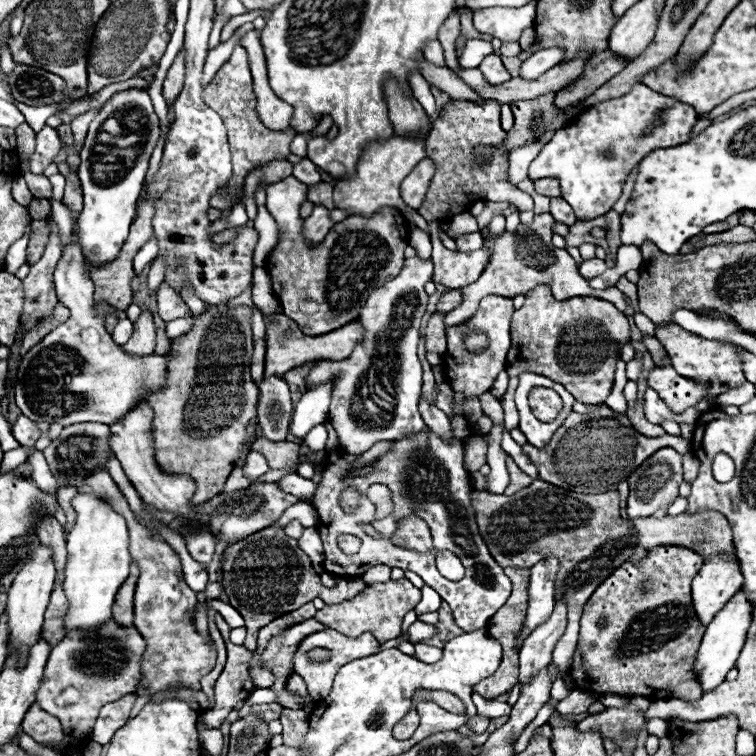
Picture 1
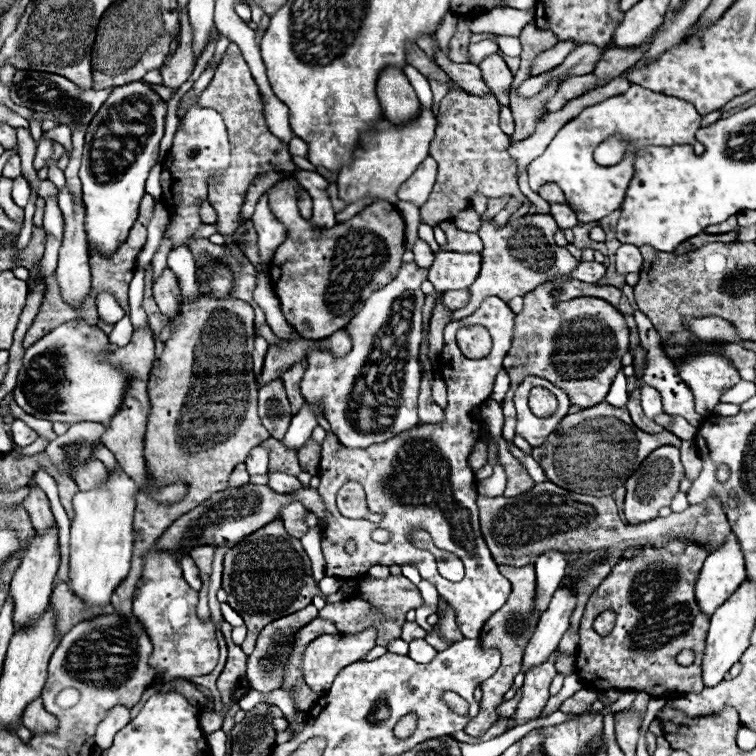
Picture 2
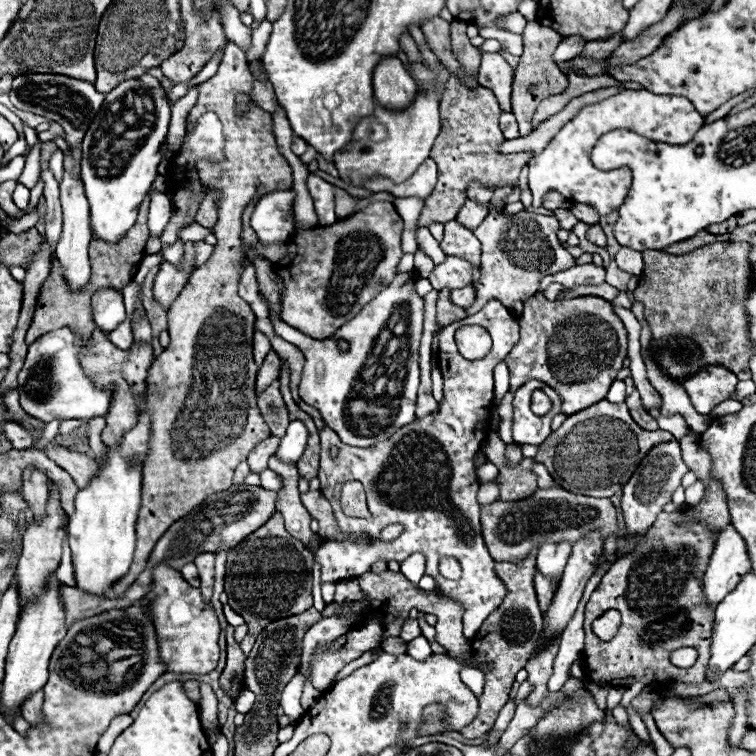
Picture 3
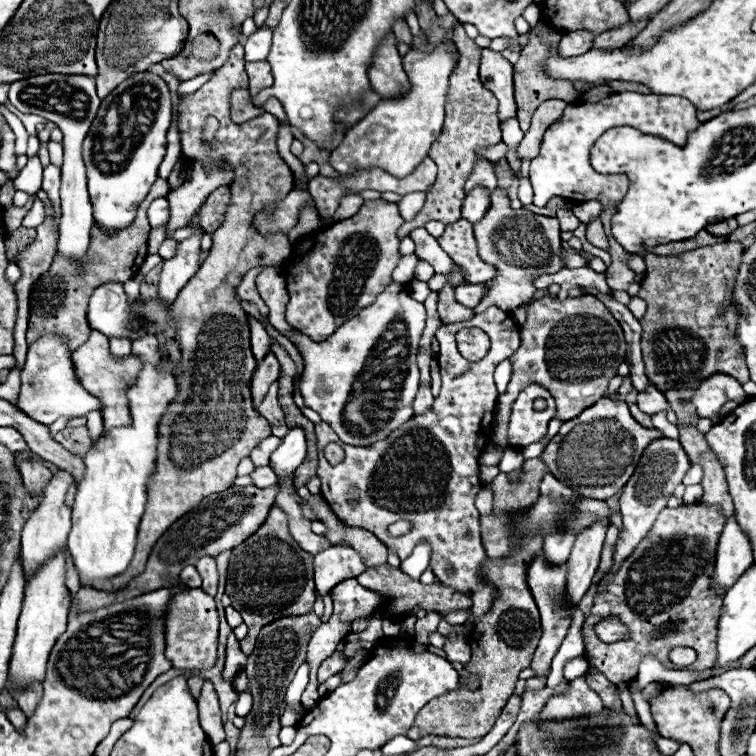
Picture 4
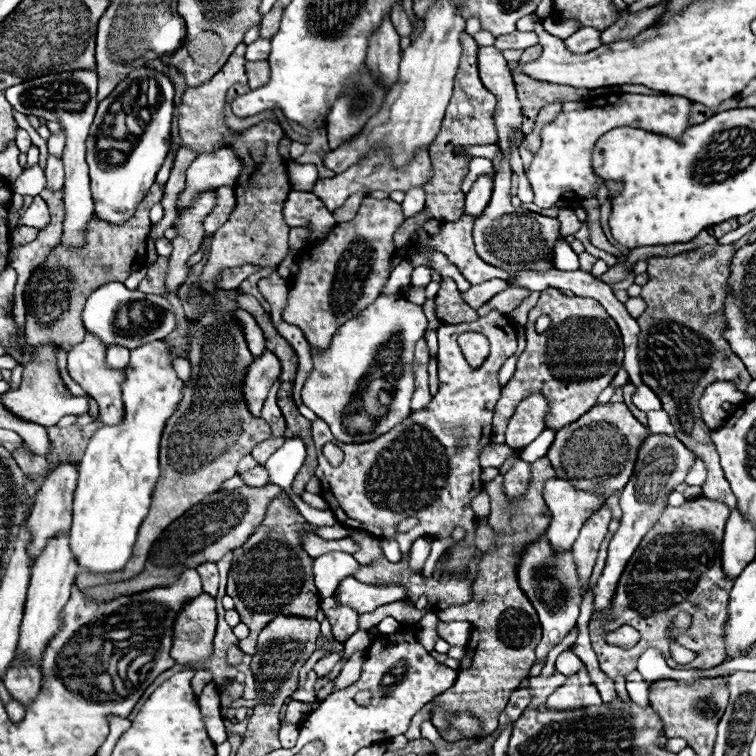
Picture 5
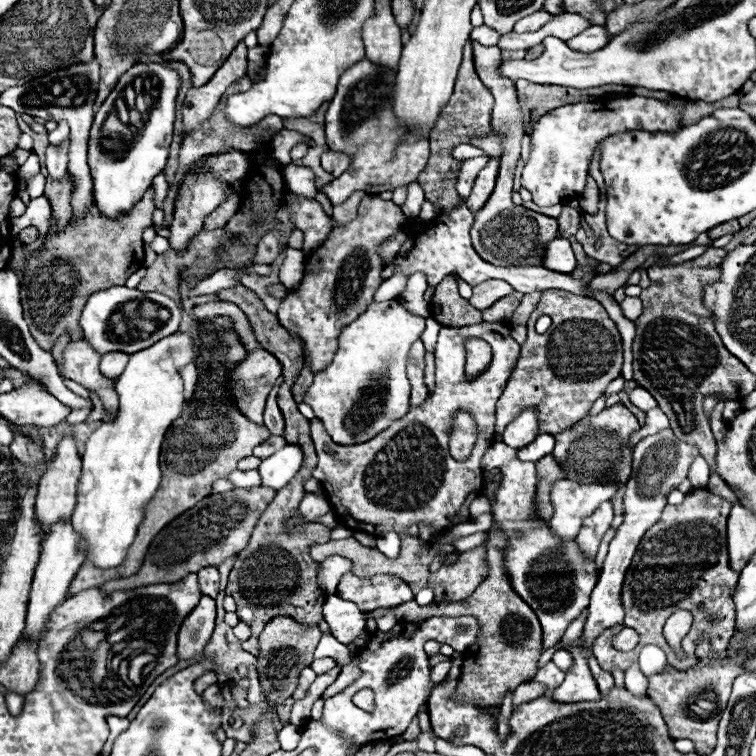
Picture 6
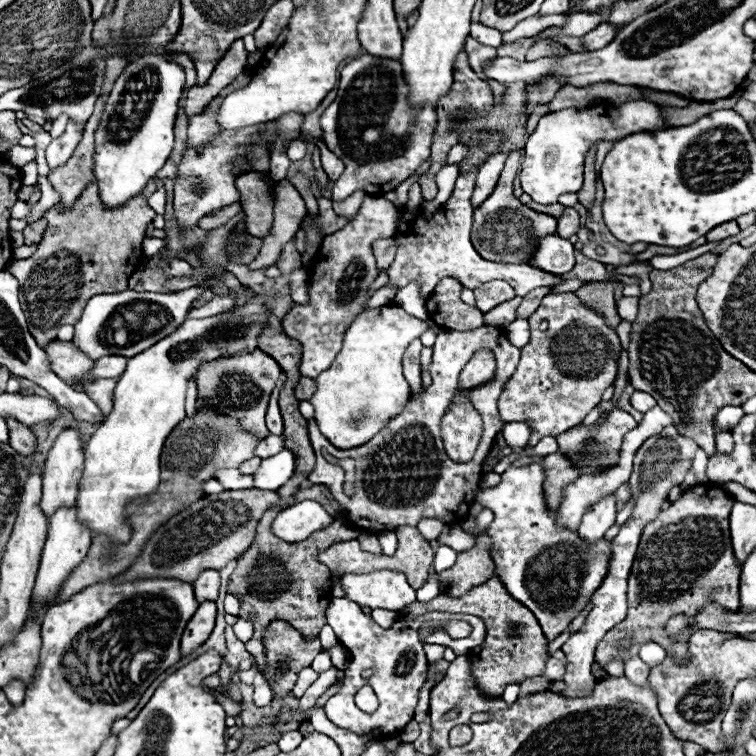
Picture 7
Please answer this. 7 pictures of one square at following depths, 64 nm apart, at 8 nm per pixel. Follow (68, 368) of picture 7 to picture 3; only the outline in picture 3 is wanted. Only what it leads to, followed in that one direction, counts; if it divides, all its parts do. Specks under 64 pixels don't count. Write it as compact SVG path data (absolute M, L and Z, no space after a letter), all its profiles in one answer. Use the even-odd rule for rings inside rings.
M98 328L94 330L92 342L80 352L80 364L82 364L84 372L92 378L92 384L96 384L98 388L110 390L110 394L112 394L110 410L106 414L106 428L102 432L104 444L118 446L118 440L120 440L122 432L136 426L138 408L136 408L136 402L134 402L134 394L144 390L146 372L148 372L152 360L154 360L154 356L152 356L152 350L148 346L132 344L130 350L118 350L116 346L112 346L110 340L106 340L106 334L100 332Z

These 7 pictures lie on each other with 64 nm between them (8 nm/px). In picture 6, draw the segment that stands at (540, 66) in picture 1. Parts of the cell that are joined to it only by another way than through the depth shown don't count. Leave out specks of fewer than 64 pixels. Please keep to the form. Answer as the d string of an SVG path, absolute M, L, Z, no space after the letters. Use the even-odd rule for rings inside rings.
M590 26L580 36L574 36L572 40L568 40L566 44L580 52L594 52L608 44L608 30L606 26Z

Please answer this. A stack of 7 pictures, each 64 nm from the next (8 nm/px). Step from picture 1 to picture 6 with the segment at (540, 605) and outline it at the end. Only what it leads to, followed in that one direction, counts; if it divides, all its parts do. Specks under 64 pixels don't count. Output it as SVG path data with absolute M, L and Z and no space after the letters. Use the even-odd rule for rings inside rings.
M558 480L552 488L550 500L554 504L554 516L550 528L558 538L576 538L580 524L590 516L602 502L610 500L618 490L618 482L584 484L576 480Z

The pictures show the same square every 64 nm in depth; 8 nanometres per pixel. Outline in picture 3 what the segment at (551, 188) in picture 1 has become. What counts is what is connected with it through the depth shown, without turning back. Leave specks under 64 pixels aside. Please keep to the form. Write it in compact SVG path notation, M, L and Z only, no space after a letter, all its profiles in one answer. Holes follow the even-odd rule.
M548 192L544 198L544 208L554 210L554 208L572 208L570 200L564 200L564 196L560 196L558 192Z

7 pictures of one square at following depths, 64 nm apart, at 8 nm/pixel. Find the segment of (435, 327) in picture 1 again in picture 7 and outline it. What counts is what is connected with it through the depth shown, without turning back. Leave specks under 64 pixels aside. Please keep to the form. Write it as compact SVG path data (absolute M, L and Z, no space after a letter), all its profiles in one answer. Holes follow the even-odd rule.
M444 278L428 296L426 310L430 314L430 320L436 322L440 328L470 330L480 328L484 324L482 312L464 304L460 300L460 292L462 284L456 278Z

